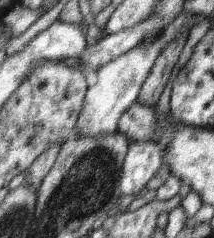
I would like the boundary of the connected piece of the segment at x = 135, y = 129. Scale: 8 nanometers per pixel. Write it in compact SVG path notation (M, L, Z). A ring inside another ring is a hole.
M136 101L119 117L117 132L136 142L146 142L157 126L155 113L152 106L143 106Z

